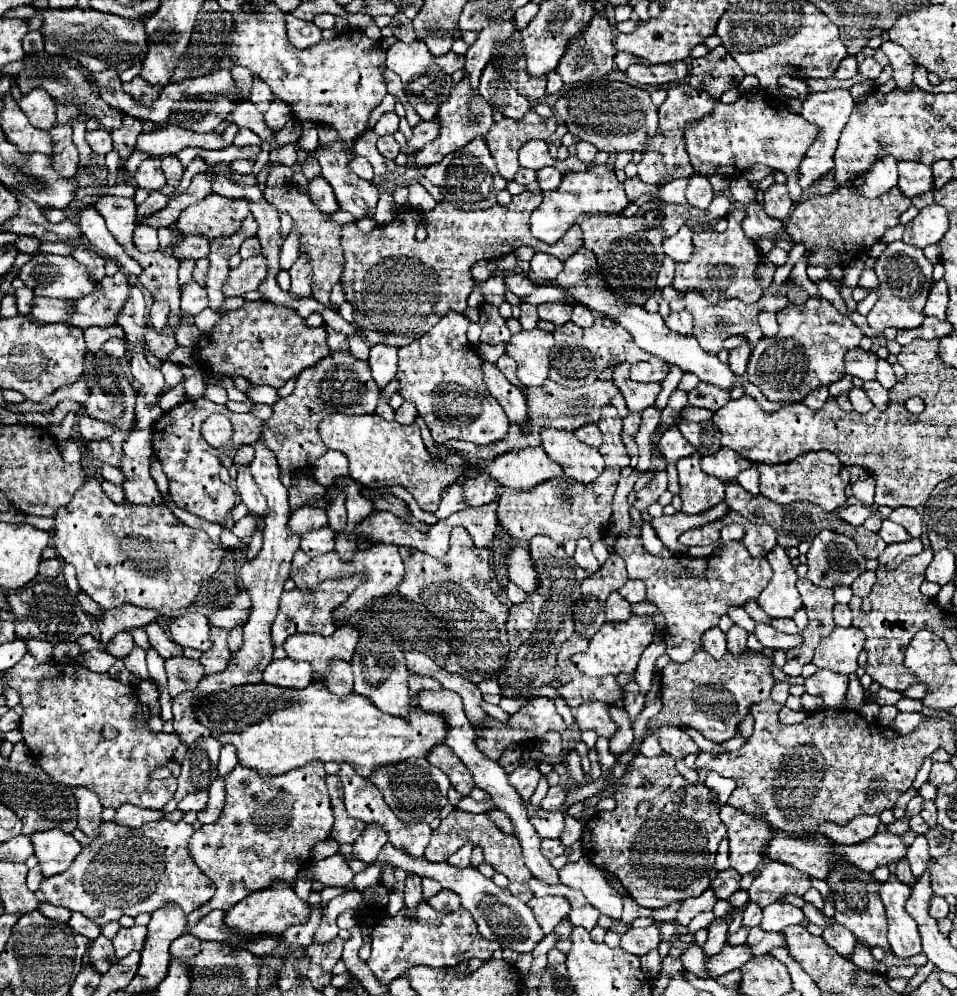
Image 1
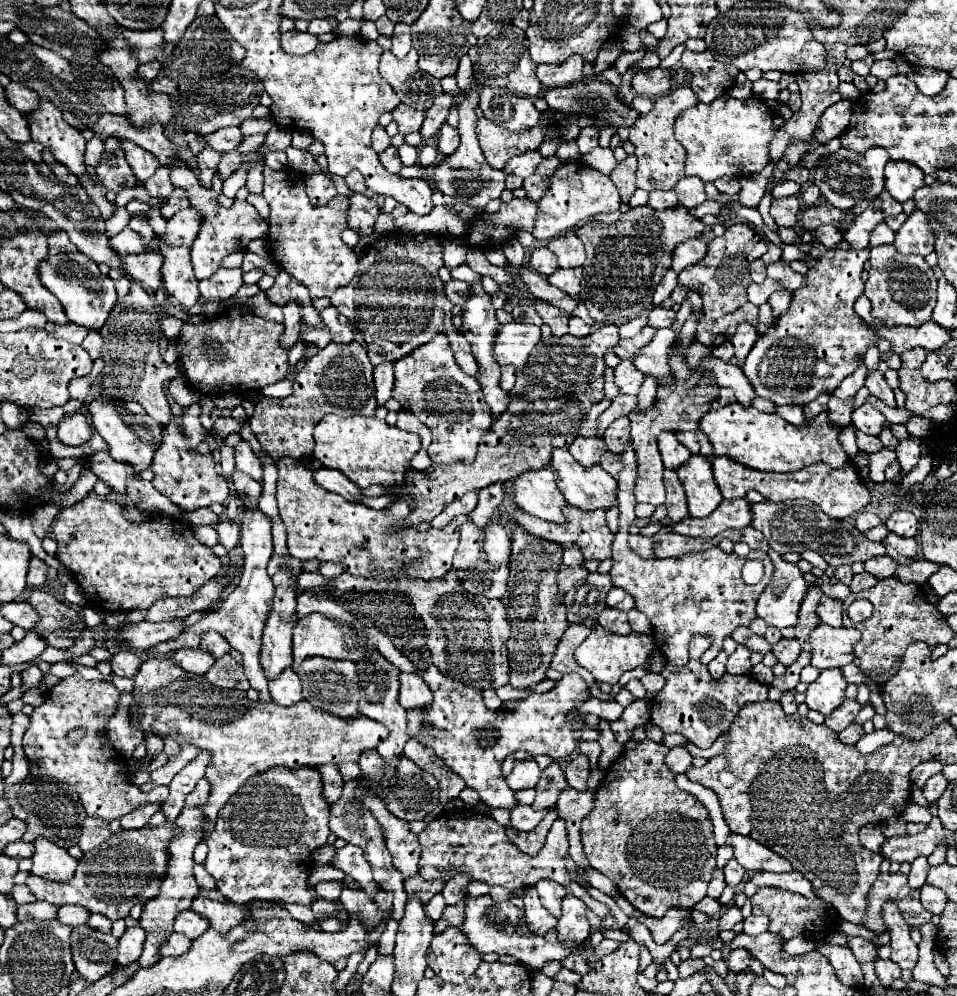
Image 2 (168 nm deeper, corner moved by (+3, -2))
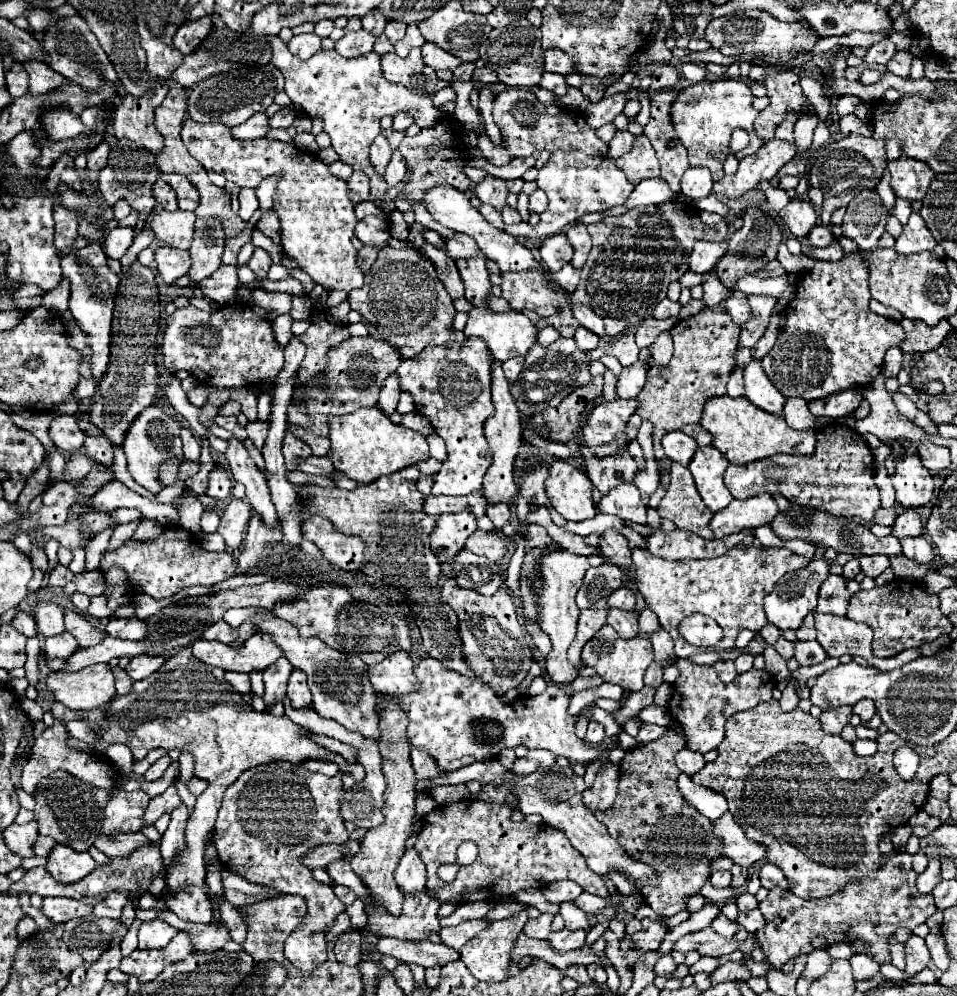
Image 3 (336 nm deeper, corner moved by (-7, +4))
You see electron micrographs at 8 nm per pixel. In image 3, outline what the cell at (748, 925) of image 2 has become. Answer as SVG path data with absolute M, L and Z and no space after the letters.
M757 908L751 910L751 912L741 912L739 918L737 918L737 922L739 922L749 934L757 934L757 932L763 930L763 926L767 924L765 918L763 918L763 914L761 914Z

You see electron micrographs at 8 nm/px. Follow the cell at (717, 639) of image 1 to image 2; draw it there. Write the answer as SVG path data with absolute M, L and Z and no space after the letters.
M719 652L717 658L707 664L707 670L709 670L713 680L719 680L725 674L725 664L727 664L727 654L725 652Z

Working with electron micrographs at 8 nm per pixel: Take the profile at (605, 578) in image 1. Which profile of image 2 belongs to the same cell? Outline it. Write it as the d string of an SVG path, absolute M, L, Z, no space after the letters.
M591 572L583 582L577 582L565 594L567 620L571 624L585 624L593 628L597 624L597 616L605 608L605 596L613 588L609 574Z

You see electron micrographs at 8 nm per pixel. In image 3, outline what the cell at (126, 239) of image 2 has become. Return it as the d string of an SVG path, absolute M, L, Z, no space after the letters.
M113 228L105 238L103 250L109 258L121 258L131 244L133 244L133 228Z

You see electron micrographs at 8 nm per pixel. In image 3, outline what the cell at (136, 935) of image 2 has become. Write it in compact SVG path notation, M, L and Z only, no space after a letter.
M149 920L143 922L139 928L139 950L147 950L147 948L163 948L171 942L171 938L177 934L179 930L169 926L163 920Z

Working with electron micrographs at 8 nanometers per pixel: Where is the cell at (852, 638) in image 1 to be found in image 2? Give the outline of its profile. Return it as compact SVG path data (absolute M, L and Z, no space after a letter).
M819 624L811 636L811 664L819 670L825 668L841 668L855 660L853 648L861 640L861 632L857 628L833 628L827 624Z

